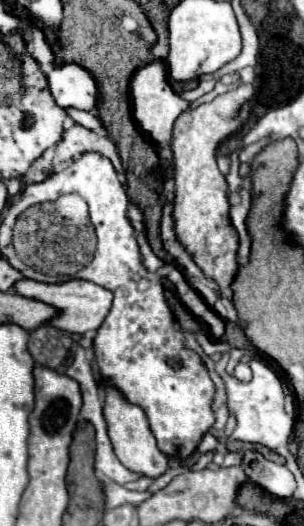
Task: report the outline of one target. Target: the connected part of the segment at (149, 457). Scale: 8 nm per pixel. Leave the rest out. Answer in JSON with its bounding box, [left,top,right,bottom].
[103,387,169,479]

